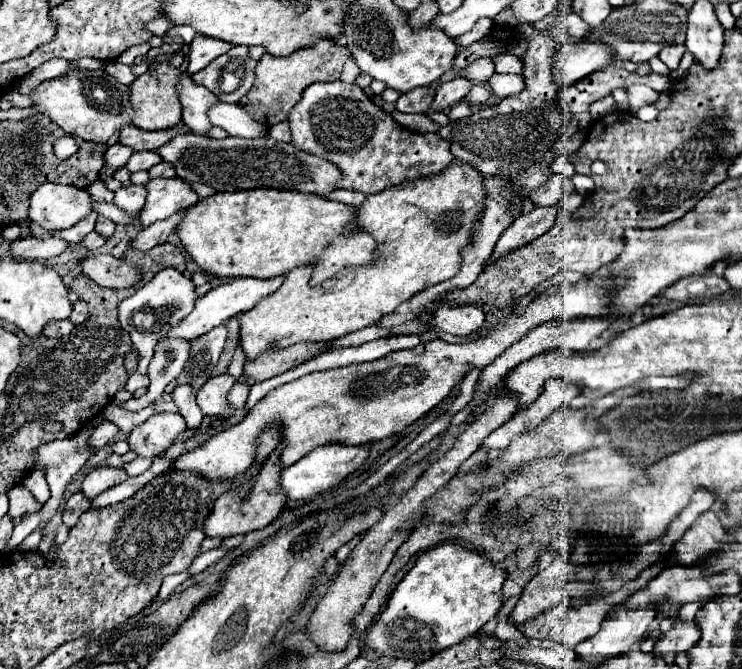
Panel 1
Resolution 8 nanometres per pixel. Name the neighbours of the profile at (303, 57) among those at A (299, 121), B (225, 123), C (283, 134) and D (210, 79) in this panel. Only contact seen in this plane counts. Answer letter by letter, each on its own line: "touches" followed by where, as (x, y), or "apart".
A: touches (307, 87)
B: touches (251, 116)
C: touches (278, 121)
D: touches (253, 82)

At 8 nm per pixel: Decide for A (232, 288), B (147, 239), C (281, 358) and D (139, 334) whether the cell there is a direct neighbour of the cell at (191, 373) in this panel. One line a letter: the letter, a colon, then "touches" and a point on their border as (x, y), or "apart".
A: touches (208, 331)
B: apart
C: apart
D: apart

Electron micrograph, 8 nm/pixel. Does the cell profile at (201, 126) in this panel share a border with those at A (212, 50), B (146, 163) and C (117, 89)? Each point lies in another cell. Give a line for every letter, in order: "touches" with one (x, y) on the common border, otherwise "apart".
A: touches (186, 68)
B: apart
C: apart

